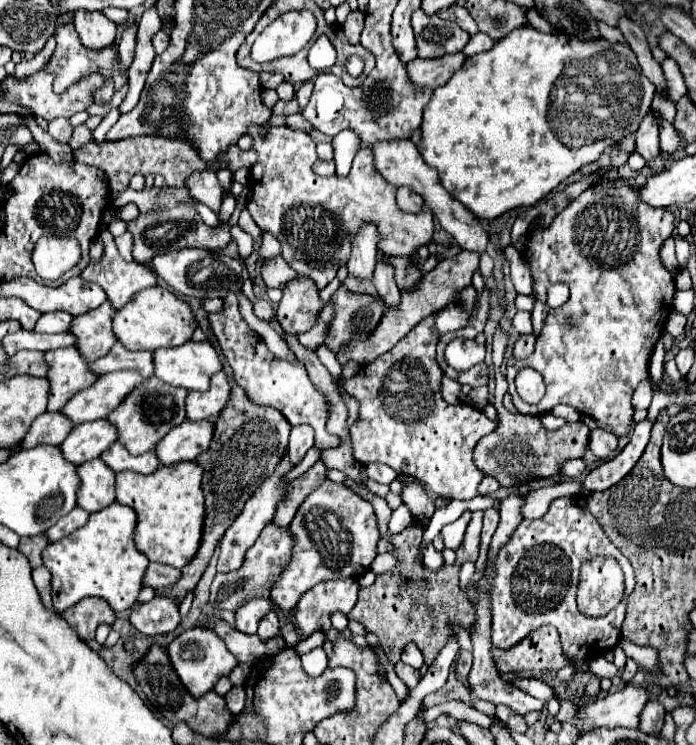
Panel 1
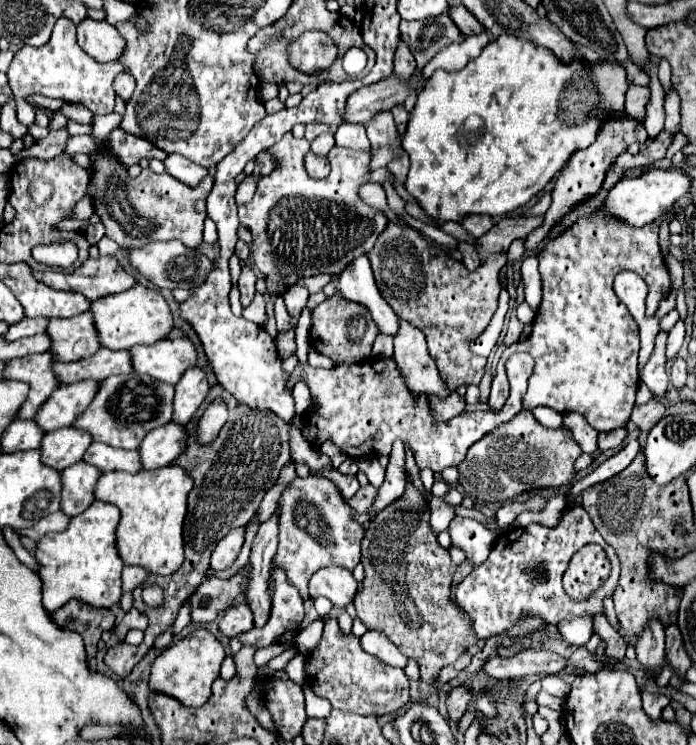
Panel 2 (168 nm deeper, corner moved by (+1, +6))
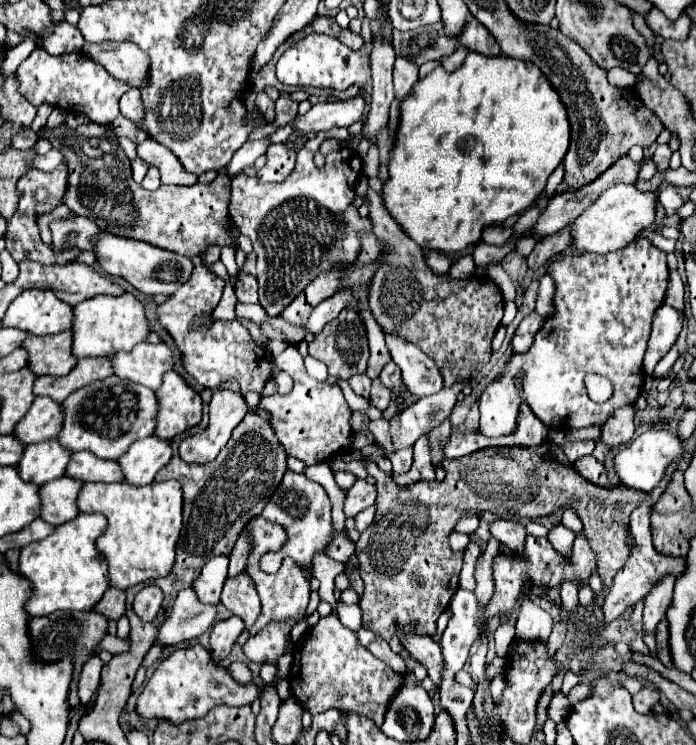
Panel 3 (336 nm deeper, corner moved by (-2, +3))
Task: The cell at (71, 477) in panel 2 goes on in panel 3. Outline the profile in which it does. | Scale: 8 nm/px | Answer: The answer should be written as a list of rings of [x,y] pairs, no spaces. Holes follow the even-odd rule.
[[[66,476],[40,486],[40,518],[52,526],[60,526],[76,518],[76,496],[80,488],[80,480]]]

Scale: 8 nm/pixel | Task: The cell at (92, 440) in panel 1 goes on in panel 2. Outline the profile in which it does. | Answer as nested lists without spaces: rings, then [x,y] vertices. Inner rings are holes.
[[[75,427],[57,429],[43,437],[41,457],[45,457],[47,465],[53,465],[55,469],[63,471],[73,463],[81,461],[91,443],[93,443],[91,433],[85,433],[83,429]]]

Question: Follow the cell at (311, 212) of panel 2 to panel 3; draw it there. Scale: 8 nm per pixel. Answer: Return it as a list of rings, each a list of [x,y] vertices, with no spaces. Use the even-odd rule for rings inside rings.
[[[340,148],[326,156],[322,168],[314,166],[314,156],[308,150],[298,154],[292,174],[278,184],[260,184],[256,177],[242,173],[232,178],[230,218],[242,234],[246,234],[256,252],[256,278],[260,284],[260,306],[268,316],[278,316],[320,272],[326,272],[332,264],[352,262],[360,254],[360,230],[372,230],[368,218],[360,218],[358,210],[350,206],[354,200],[354,184],[362,172],[360,156],[354,150]]]

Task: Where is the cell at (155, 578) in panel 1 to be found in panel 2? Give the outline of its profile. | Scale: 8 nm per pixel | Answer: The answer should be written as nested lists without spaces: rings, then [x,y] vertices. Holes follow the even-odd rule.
[[[127,565],[127,567],[123,569],[123,591],[127,593],[127,591],[133,591],[135,587],[143,585],[149,575],[151,575],[151,571],[145,569],[145,567]]]

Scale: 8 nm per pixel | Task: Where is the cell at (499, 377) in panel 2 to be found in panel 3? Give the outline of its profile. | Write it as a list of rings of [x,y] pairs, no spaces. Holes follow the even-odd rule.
[[[640,238],[640,240],[634,240],[632,244],[628,244],[626,248],[622,250],[616,250],[612,254],[604,254],[604,256],[596,256],[596,254],[580,254],[580,256],[564,256],[562,260],[558,262],[552,262],[548,266],[548,274],[554,278],[556,282],[556,314],[552,318],[546,318],[546,324],[544,328],[536,334],[536,340],[532,344],[532,348],[526,352],[526,354],[512,354],[510,360],[508,360],[508,368],[506,368],[506,374],[498,380],[498,382],[492,382],[486,386],[486,390],[482,392],[480,396],[480,432],[484,436],[506,436],[506,434],[512,434],[516,430],[516,418],[518,418],[518,412],[520,412],[520,406],[522,404],[528,404],[528,408],[536,414],[536,418],[546,424],[548,428],[558,428],[558,430],[566,430],[566,428],[582,428],[582,426],[602,426],[604,420],[616,410],[616,408],[622,408],[622,406],[630,406],[636,402],[636,398],[640,396],[642,392],[642,384],[644,384],[644,370],[642,370],[642,358],[644,358],[644,352],[646,352],[646,342],[648,342],[648,336],[650,336],[650,324],[652,324],[652,316],[656,314],[656,310],[660,308],[660,304],[664,302],[664,294],[666,294],[666,286],[668,286],[668,266],[666,266],[666,252],[654,248],[650,244],[650,240],[646,238]],[[522,372],[522,392],[524,394],[518,394],[516,390],[516,376]],[[586,374],[598,374],[598,376],[604,376],[612,382],[614,386],[614,394],[610,400],[606,400],[604,404],[596,404],[588,398],[588,392],[586,392],[586,386],[584,386],[584,376]]]

